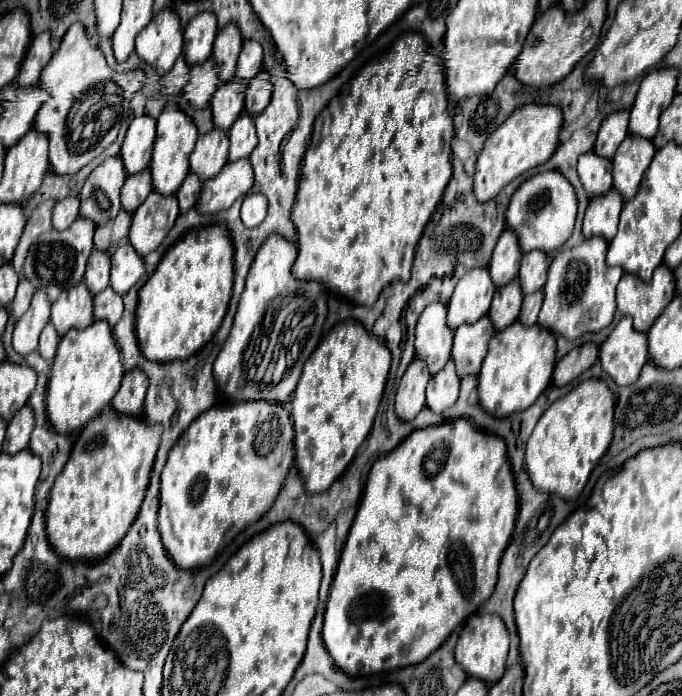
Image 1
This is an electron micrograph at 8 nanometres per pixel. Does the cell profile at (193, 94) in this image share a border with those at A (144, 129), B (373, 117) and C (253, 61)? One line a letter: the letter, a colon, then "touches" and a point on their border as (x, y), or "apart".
A: apart
B: apart
C: apart

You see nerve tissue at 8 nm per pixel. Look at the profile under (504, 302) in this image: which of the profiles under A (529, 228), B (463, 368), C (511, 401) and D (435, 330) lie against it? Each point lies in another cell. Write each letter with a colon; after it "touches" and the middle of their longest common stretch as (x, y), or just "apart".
A: apart
B: touches (491, 323)
C: touches (507, 326)
D: apart

